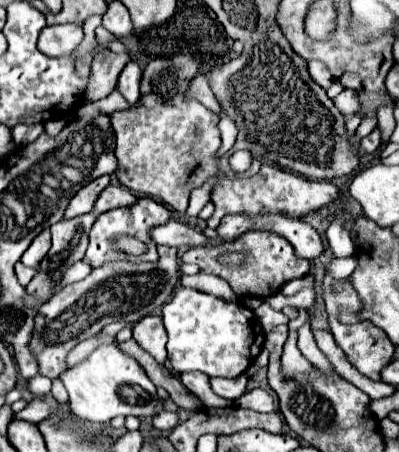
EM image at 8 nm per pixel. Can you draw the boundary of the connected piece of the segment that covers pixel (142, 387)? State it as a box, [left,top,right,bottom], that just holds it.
[62,344,158,424]

